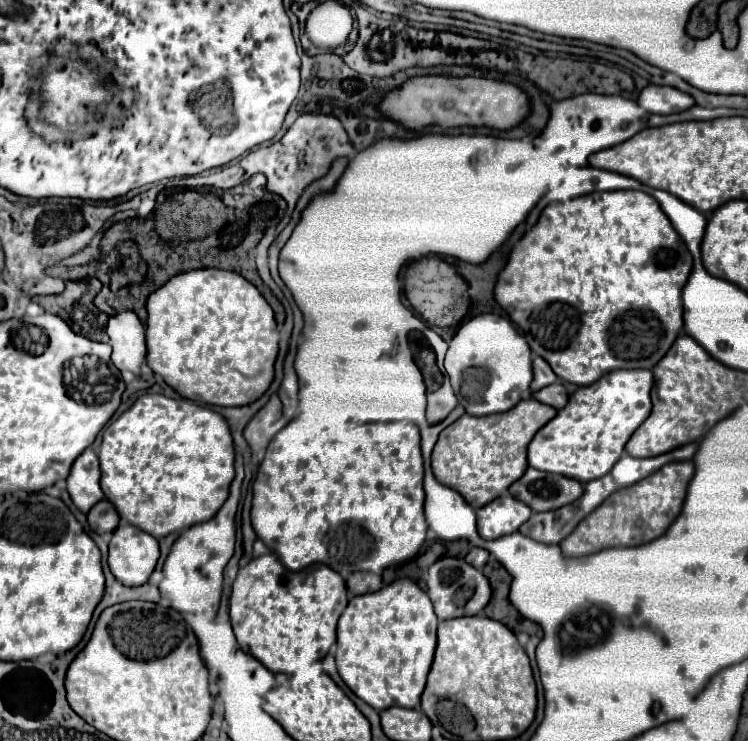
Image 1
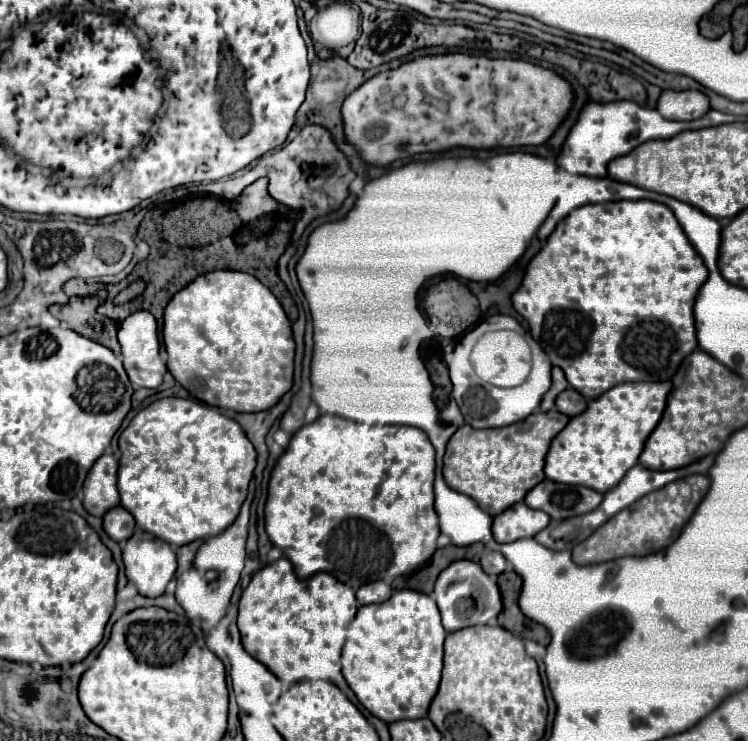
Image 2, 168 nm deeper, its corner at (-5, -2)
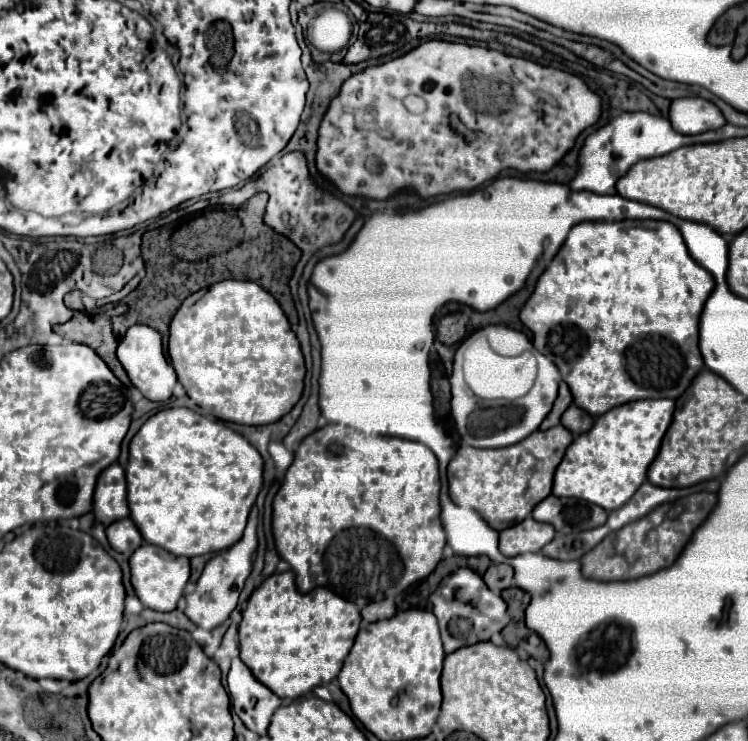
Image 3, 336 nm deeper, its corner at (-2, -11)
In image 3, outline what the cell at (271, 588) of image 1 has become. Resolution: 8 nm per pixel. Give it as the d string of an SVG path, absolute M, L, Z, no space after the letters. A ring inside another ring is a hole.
M288 571L274 573L250 595L248 607L242 613L240 659L250 667L254 677L260 683L264 683L270 691L274 691L278 697L298 699L310 693L314 687L328 685L332 679L338 677L342 663L354 645L360 621L360 609L354 603L334 595L330 589L318 587L310 593L300 593L296 589L294 577L288 577Z

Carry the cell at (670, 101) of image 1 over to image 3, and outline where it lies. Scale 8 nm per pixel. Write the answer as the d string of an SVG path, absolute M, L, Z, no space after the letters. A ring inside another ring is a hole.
M686 97L672 101L670 123L682 135L698 135L708 129L724 127L726 119L712 101L702 97Z

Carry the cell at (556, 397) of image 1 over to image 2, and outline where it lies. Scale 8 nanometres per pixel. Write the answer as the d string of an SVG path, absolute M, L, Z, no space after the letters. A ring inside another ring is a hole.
M573 388L563 390L563 392L557 396L557 400L555 400L557 410L563 412L563 414L567 414L567 416L577 416L577 414L581 414L581 410L585 410L585 404L587 404L587 400L585 400L577 390L573 390Z

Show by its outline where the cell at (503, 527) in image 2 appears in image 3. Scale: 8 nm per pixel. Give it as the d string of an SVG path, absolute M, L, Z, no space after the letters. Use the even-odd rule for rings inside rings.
M532 517L500 533L500 551L506 557L516 557L522 553L538 553L544 545L554 539L554 527L538 523Z

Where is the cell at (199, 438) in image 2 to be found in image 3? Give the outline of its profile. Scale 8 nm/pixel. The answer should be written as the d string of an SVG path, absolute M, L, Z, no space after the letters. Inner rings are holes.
M178 407L178 409L164 409L156 415L152 415L146 425L142 425L142 429L138 431L138 435L132 439L132 443L129 445L129 461L128 469L126 469L125 477L128 481L128 505L130 508L130 517L138 523L138 529L142 531L143 539L152 543L152 545L158 545L174 555L184 555L184 557L196 557L196 555L206 555L206 553L218 553L218 551L224 551L228 547L232 547L244 533L244 527L246 527L246 521L248 521L248 515L250 515L250 509L262 489L262 467L264 467L264 461L260 457L260 453L248 443L248 439L244 439L240 433L232 431L232 429L223 421L216 419L206 419L192 411L192 409L186 409L186 407Z

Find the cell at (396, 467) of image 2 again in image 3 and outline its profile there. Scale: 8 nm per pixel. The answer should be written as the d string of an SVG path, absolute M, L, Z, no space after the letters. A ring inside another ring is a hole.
M326 425L314 433L310 433L294 453L294 463L286 471L284 483L274 497L274 539L278 553L292 565L296 573L296 583L302 593L308 593L316 587L328 587L330 591L338 593L346 601L364 607L374 601L382 601L386 597L396 597L406 591L410 585L426 579L442 559L442 549L446 545L446 533L440 521L440 473L436 455L418 441L398 439L398 437L382 437L382 435L364 435L360 431L344 429L344 425Z

